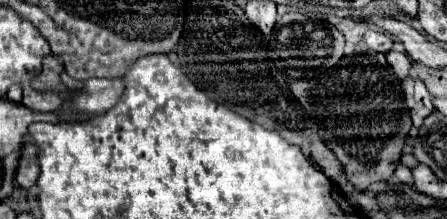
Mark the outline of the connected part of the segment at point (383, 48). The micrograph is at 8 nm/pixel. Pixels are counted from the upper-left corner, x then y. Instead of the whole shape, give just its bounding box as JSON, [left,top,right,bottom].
[364,30,394,54]

